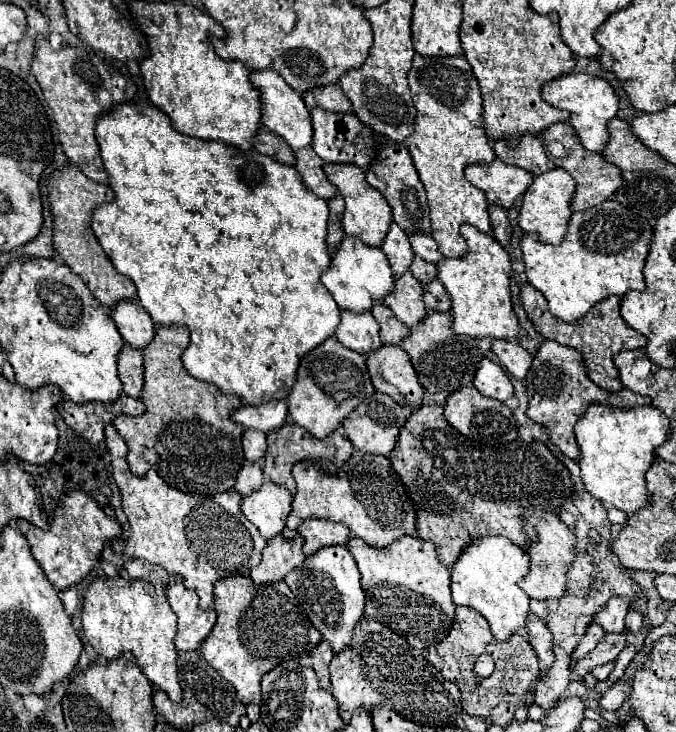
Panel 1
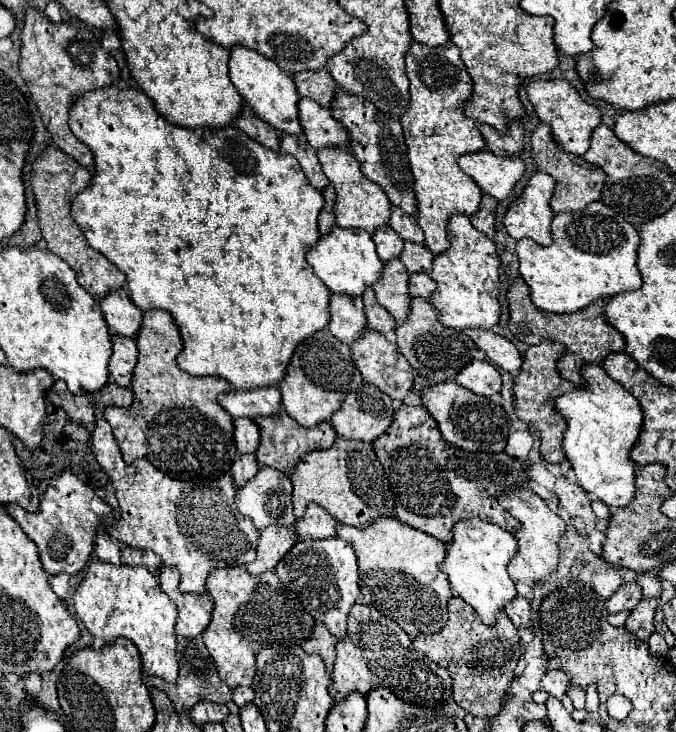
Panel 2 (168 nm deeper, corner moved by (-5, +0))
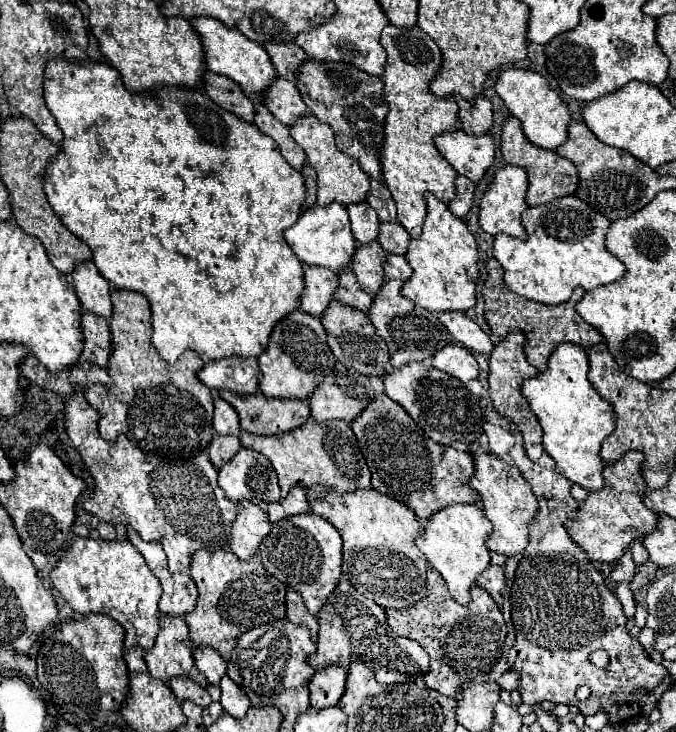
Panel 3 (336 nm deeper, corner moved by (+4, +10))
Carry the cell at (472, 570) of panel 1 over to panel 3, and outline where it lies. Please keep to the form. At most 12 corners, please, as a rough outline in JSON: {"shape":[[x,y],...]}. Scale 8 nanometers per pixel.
{"shape":[[475,504],[433,514],[417,538],[467,606],[489,568],[491,522]]}

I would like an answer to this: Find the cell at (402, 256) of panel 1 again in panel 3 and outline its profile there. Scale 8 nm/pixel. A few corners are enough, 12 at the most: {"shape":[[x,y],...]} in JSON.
{"shape":[[367,202],[347,206],[359,244],[377,240],[379,218]]}

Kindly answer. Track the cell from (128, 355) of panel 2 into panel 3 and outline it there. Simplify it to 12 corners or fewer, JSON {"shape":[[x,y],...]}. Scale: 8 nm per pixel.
{"shape":[[83,312],[83,358],[107,368],[113,352],[109,322]]}

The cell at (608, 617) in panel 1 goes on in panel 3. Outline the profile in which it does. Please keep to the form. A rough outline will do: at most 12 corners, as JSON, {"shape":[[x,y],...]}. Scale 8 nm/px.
{"shape":[[631,552],[617,560],[607,576],[611,590],[621,582],[631,582],[635,576],[635,562]]}

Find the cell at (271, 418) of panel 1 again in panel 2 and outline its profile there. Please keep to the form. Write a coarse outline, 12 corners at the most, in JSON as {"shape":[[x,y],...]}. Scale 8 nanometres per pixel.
{"shape":[[276,386],[230,390],[218,402],[232,418],[274,416]]}

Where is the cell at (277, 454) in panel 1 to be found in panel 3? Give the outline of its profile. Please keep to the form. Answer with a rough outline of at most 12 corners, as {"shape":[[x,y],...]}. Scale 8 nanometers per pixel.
{"shape":[[221,394],[241,428],[257,436],[305,426],[307,402]]}

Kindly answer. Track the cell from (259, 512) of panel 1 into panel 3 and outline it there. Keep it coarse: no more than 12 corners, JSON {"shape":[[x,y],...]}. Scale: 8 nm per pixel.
{"shape":[[249,448],[219,468],[235,504],[281,500],[271,462]]}

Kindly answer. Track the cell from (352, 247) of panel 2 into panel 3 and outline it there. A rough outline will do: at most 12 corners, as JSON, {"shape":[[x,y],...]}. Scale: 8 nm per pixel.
{"shape":[[315,204],[285,230],[303,264],[335,274],[357,250],[349,214]]}

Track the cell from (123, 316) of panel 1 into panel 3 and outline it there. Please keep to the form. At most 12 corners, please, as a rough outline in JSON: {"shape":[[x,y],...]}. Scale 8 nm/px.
{"shape":[[93,262],[73,272],[81,308],[113,318],[111,286]]}

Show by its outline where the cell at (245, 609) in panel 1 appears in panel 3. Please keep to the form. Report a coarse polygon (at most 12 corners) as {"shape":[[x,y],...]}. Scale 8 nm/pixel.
{"shape":[[199,550],[185,616],[229,662],[237,638],[285,620],[285,584],[259,554]]}

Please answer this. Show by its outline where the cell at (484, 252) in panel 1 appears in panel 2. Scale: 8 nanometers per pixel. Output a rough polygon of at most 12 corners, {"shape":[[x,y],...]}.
{"shape":[[468,216],[448,220],[430,304],[450,328],[500,320],[498,254]]}

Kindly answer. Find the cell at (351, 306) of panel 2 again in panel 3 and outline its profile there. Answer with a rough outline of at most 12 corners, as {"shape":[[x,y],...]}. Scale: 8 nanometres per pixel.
{"shape":[[303,266],[301,310],[321,318],[339,278],[319,266]]}

